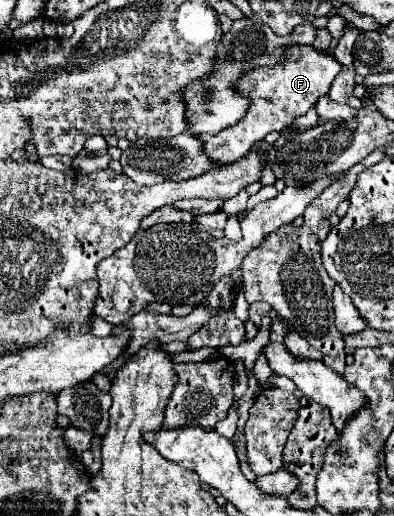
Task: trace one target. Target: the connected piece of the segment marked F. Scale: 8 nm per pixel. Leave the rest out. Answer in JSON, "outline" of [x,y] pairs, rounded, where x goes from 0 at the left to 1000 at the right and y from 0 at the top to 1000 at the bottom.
{"outline":[[[744,87],[723,95],[718,122],[703,122],[698,130],[652,130],[617,141],[596,161],[596,176],[632,192],[627,219],[591,246],[576,246],[546,262],[495,262],[515,277],[515,297],[546,320],[586,320],[617,308],[652,273],[673,269],[678,258],[718,254],[754,227],[774,223],[815,184],[830,184],[860,138],[865,126],[850,110],[799,99],[789,87]]]}

